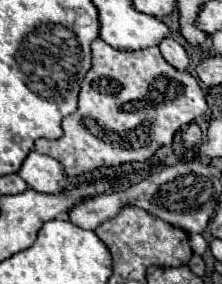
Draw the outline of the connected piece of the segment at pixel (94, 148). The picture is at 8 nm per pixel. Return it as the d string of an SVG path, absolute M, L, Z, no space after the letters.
M102 39L92 41L92 67L80 83L80 99L76 113L62 121L64 135L60 139L36 139L34 149L38 153L50 155L62 163L66 175L76 177L98 167L114 167L132 161L148 161L162 145L174 141L176 131L188 125L202 113L206 113L206 97L198 79L188 71L178 71L164 61L158 47L146 47L140 51L118 51L112 49Z

